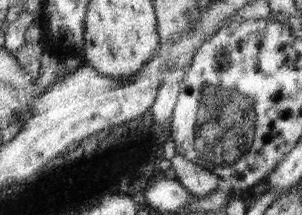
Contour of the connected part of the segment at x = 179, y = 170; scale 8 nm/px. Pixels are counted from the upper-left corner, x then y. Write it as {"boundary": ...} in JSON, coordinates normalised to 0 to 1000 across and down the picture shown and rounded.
{"boundary":[[[579,712],[556,772],[576,786],[579,833],[636,902],[679,916],[719,884],[728,828],[695,791],[623,744],[623,726]]]}

